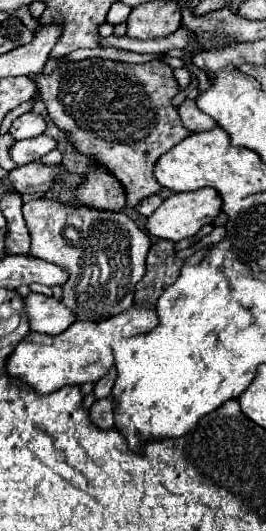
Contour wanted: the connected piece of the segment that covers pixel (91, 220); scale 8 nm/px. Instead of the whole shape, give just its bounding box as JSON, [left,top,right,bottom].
[23,198,151,322]

